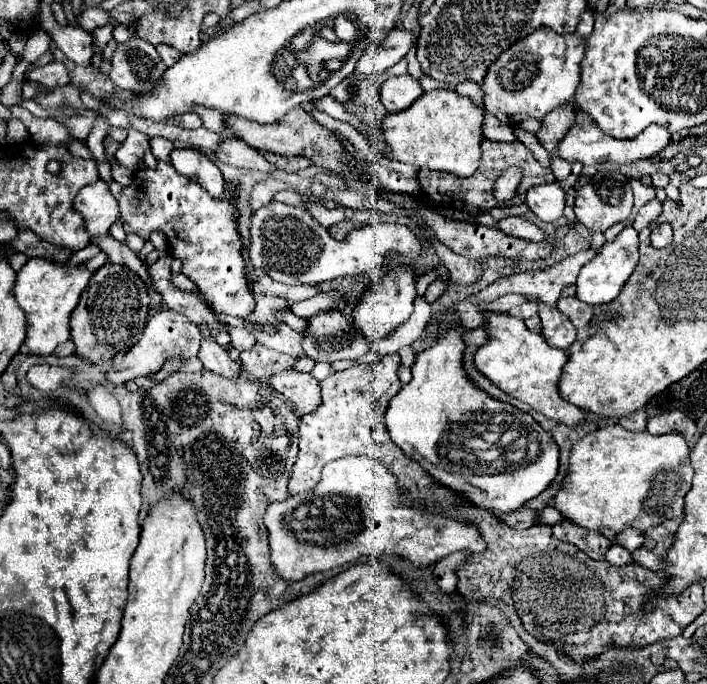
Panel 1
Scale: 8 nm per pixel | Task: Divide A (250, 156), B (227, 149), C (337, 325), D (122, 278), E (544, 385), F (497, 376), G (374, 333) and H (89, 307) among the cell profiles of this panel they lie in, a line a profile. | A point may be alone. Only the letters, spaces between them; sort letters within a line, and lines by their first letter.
A B
C
D H
E F
G

